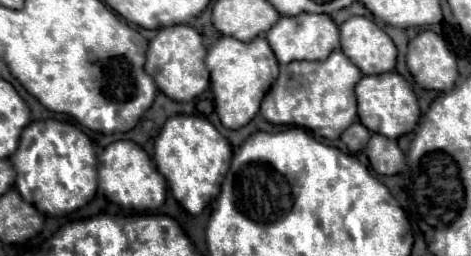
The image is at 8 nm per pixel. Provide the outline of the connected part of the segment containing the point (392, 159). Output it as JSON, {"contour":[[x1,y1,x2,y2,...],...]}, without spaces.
{"contour":[[373,133,367,149,365,149,371,167,379,173,379,175,397,175,399,171,405,169,405,157,401,153,401,149,397,147,395,139,387,139,385,135]]}

